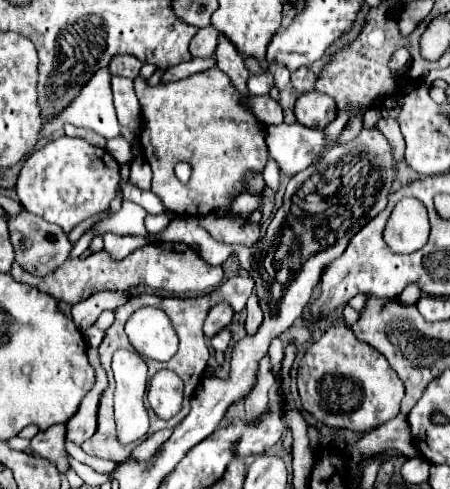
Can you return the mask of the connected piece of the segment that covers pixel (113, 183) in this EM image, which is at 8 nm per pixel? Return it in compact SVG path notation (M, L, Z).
M58 137L32 151L18 175L16 193L26 211L60 225L66 233L80 221L108 209L120 187L120 165L106 149L94 147L84 139Z

